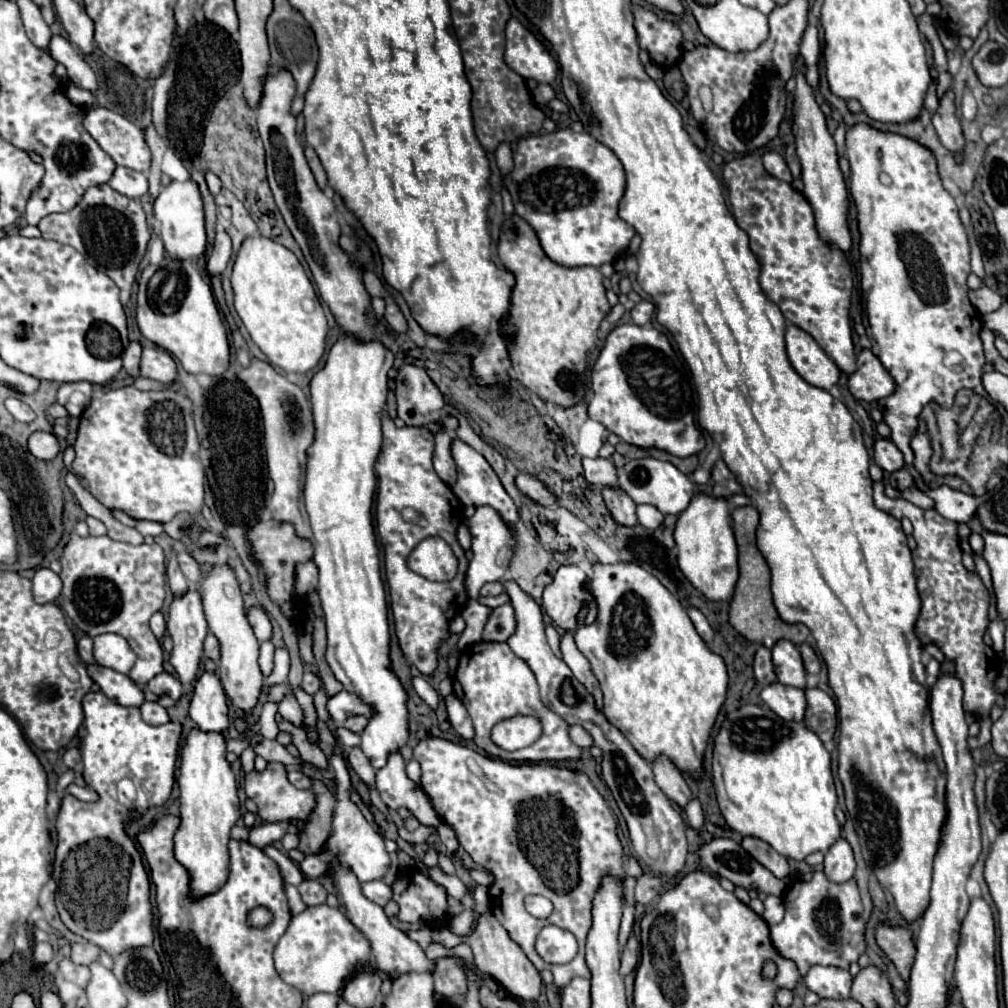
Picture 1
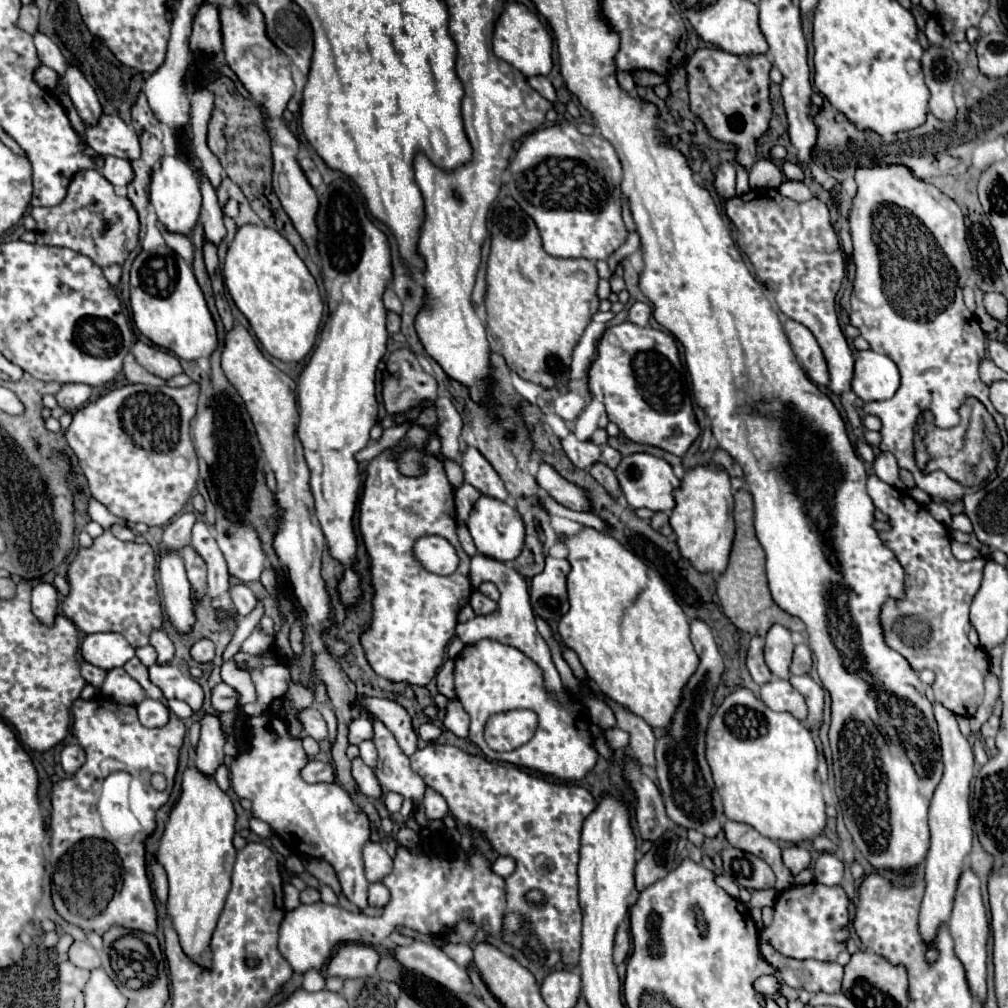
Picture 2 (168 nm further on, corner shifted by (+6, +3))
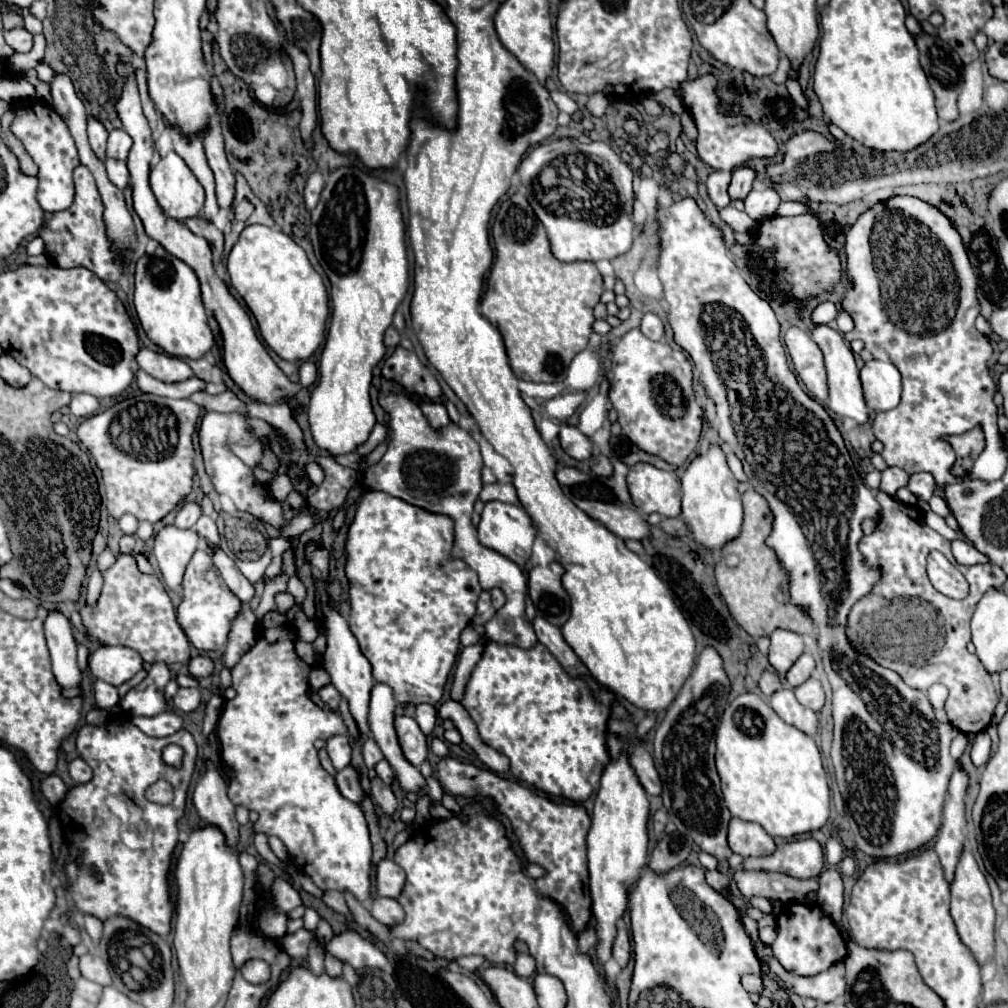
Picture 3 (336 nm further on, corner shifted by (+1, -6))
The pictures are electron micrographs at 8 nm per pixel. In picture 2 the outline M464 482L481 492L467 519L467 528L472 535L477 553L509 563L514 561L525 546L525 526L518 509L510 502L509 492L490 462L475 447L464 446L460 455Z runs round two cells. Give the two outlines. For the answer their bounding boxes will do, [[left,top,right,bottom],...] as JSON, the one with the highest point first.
[[460,446,510,501],[466,495,525,563]]

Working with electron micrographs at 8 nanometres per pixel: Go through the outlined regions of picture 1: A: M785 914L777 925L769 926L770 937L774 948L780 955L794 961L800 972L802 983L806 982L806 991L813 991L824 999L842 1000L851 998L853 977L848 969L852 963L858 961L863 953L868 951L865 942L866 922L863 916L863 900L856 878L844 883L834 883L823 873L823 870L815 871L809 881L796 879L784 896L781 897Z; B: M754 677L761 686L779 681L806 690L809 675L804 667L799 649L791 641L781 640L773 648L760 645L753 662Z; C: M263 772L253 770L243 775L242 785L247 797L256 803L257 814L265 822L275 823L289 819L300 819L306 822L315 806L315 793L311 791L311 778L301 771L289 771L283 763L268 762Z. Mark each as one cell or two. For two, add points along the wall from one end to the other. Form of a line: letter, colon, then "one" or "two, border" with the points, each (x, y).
A: two, border (847, 970), (838, 966), (815, 964), (802, 979)
B: two, border (771, 648), (771, 661), (777, 679)
C: two, border (287, 772), (286, 778), (297, 788), (310, 790)

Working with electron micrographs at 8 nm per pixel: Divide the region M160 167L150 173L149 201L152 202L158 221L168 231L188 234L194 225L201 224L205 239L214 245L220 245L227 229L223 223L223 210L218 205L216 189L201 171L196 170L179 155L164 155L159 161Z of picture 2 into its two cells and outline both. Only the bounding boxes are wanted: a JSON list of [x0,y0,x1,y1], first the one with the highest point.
[[149,155,202,234],[196,170,227,245]]

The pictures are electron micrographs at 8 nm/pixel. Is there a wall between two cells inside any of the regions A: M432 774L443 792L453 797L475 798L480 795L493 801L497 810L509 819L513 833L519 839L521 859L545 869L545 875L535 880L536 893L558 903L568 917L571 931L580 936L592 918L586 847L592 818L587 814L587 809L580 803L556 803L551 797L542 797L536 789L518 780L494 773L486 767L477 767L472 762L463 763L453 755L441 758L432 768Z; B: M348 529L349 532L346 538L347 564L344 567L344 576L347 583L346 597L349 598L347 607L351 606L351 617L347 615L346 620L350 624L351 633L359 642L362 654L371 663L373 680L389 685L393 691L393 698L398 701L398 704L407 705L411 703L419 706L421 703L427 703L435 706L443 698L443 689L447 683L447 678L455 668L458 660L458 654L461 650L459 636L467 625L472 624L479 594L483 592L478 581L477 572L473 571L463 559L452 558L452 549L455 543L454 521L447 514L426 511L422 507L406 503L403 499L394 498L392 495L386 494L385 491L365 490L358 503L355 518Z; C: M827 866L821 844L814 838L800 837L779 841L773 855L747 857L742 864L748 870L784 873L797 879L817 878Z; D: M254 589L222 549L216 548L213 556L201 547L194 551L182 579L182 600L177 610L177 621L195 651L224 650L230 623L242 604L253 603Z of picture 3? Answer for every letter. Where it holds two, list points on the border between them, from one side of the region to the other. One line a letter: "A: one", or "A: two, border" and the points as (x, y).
A: one
B: one
C: one
D: two, border (212, 556), (212, 562), (220, 577), (242, 603)

